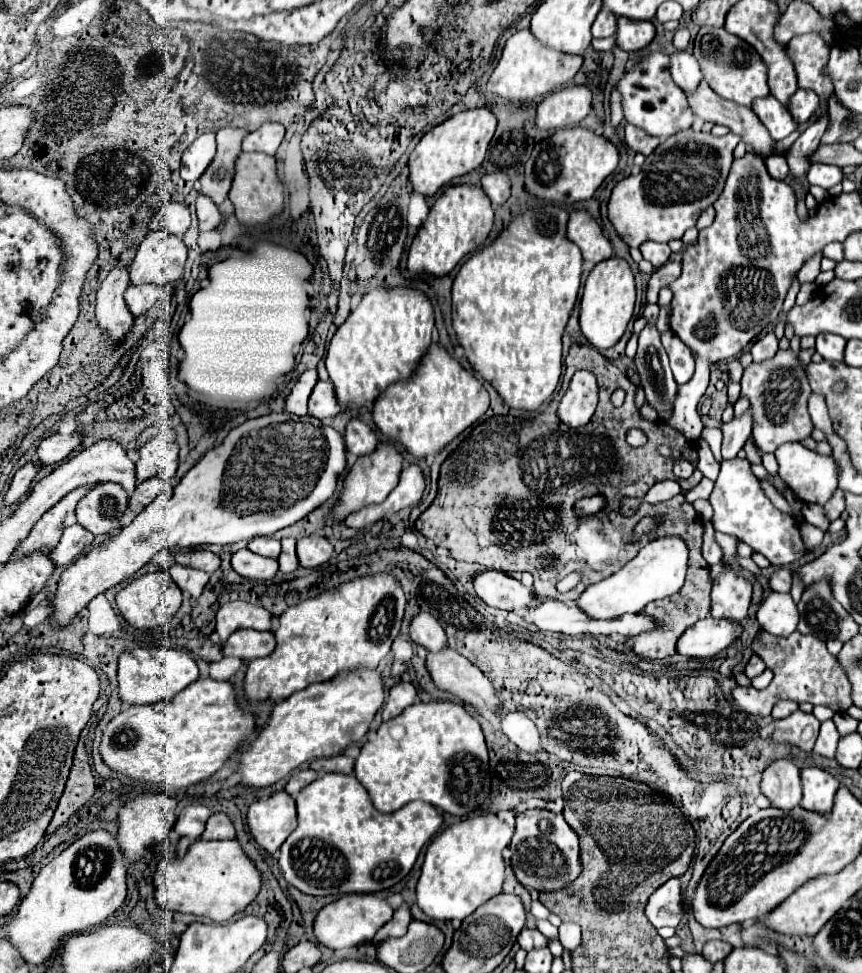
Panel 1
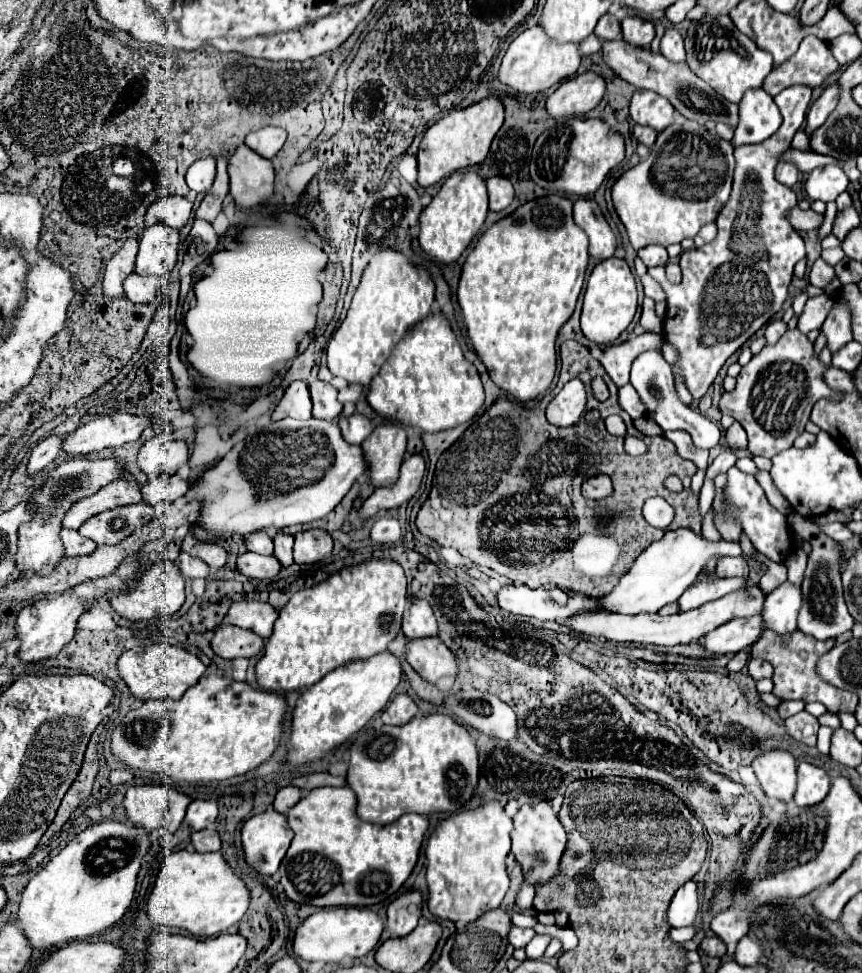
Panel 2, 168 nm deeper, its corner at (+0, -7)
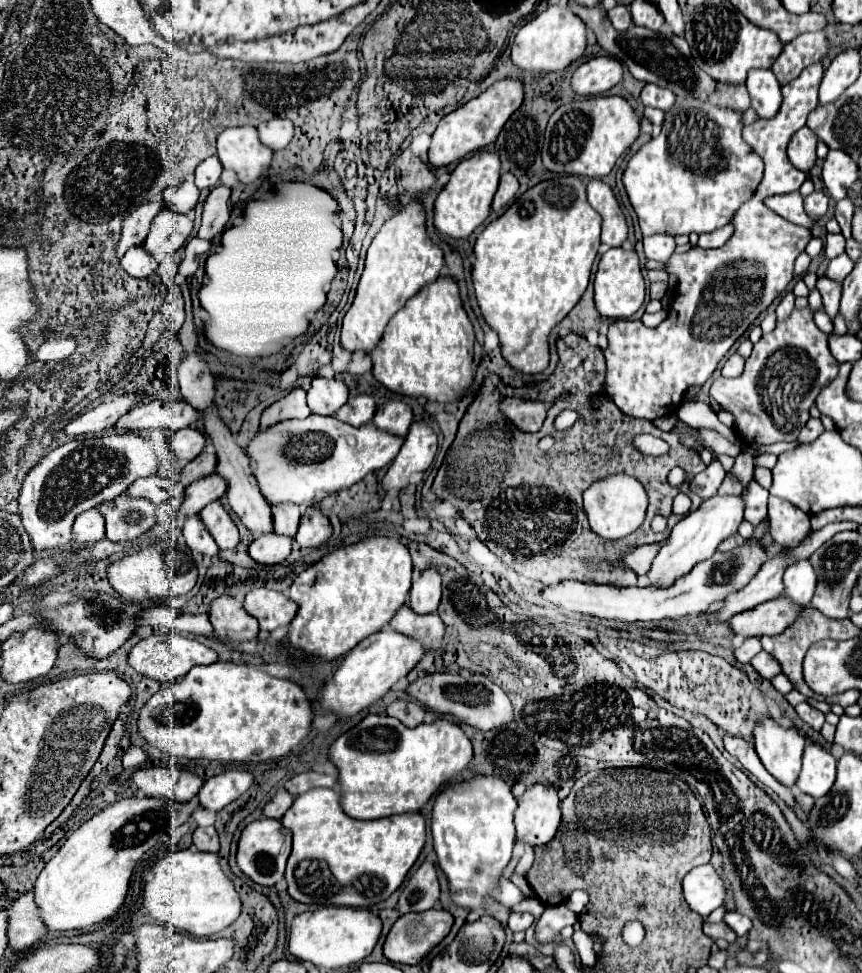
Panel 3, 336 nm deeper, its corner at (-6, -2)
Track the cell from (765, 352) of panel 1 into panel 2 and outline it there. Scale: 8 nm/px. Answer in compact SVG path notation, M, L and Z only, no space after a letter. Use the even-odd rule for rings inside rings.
M776 318L776 320L772 320L768 326L766 326L766 332L764 332L764 336L766 336L766 340L768 342L778 342L778 338L786 332L786 328L788 328L788 324L782 320L782 318Z

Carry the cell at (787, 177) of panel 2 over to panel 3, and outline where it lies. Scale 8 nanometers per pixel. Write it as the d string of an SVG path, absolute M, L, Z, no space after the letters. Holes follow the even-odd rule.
M802 127L800 131L796 131L788 145L790 163L796 169L808 173L816 161L816 143L818 143L818 139L808 127Z

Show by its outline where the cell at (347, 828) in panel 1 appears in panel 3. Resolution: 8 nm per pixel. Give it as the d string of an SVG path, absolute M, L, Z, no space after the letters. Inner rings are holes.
M312 789L294 799L294 805L284 813L282 823L294 835L294 847L286 865L288 893L300 903L316 905L348 905L370 907L388 899L404 881L406 873L418 859L426 841L426 821L420 813L402 813L388 819L360 821L342 811L340 793L336 789Z

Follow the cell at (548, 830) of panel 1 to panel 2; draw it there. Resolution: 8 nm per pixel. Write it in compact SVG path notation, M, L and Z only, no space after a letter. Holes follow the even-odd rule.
M548 802L524 804L518 810L518 814L514 816L514 830L512 830L512 854L522 864L524 878L530 884L546 882L554 874L558 874L560 856L564 848L566 848L566 832Z

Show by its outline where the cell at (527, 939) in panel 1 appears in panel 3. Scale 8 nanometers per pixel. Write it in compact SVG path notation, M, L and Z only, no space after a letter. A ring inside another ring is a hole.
M510 913L510 919L508 919L508 927L514 933L516 931L526 931L532 923L534 923L534 917L530 913Z

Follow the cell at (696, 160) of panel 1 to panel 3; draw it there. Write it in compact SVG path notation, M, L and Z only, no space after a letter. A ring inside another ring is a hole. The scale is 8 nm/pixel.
M694 97L678 99L666 113L662 131L650 139L630 161L622 175L628 199L638 215L642 235L690 235L714 231L730 223L736 209L754 193L764 171L762 159L748 149L742 141L742 113L730 109L718 109L708 103L700 103Z

